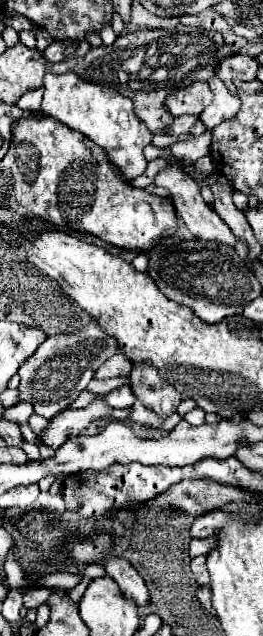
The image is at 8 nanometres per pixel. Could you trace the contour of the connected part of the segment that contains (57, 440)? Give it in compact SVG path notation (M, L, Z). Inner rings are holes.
M96 398L90 406L80 408L80 410L66 410L50 420L50 426L46 428L44 434L40 434L42 442L48 444L50 448L60 448L64 440L72 436L80 436L94 420L98 418L114 418L114 420L126 420L131 413L131 408L116 409L108 406L106 400Z

